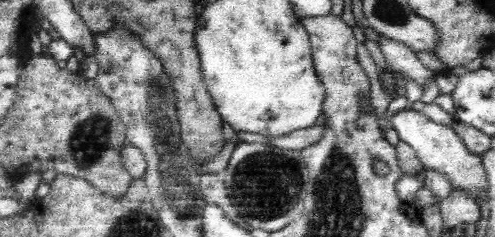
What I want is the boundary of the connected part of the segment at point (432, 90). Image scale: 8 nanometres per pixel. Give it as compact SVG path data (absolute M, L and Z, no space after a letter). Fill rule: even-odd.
M377 34L376 42L386 64L393 72L400 72L406 78L421 84L425 88L421 101L425 104L433 102L433 99L439 94L439 89L433 79L433 73L419 62L417 55L406 44L398 40L391 40L385 35Z

